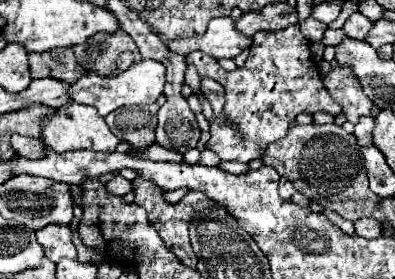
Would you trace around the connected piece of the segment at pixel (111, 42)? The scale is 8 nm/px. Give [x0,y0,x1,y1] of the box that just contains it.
[73,30,141,78]

